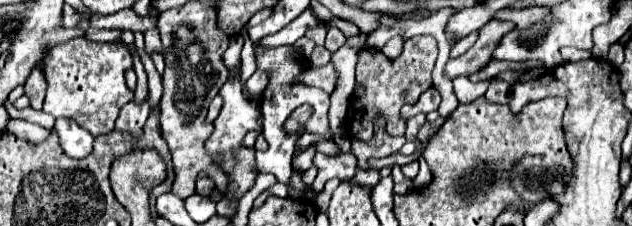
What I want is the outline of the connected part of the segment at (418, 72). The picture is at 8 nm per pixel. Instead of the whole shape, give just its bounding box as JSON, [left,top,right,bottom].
[348,36,436,140]

